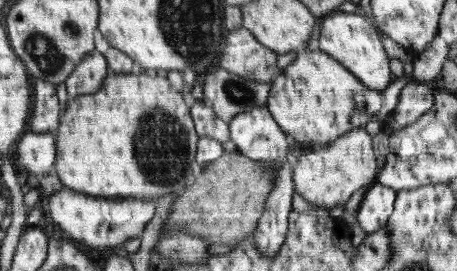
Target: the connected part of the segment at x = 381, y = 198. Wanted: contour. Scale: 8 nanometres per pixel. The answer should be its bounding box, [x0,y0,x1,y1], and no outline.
[355,182,397,235]

